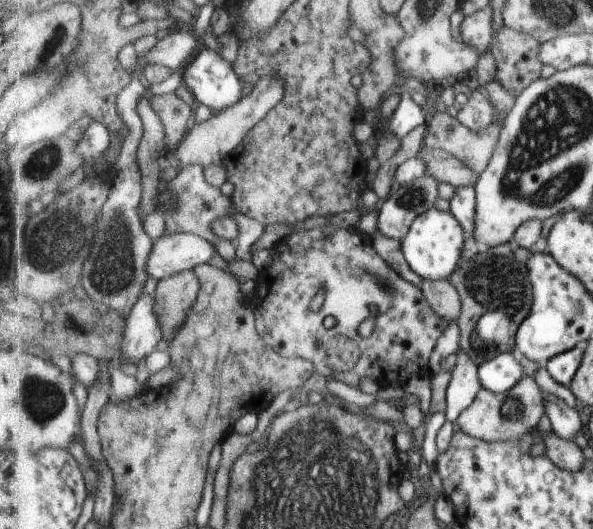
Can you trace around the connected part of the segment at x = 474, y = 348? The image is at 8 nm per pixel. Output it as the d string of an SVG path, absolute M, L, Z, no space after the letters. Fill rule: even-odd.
M507 243L489 248L488 251L479 253L471 260L463 258L461 268L458 268L451 277L462 294L464 304L459 320L461 349L465 349L469 354L475 354L480 362L490 361L500 354L495 342L489 342L480 336L479 323L488 312L504 312L513 320L517 316L523 316L523 320L527 320L533 313L536 301L535 285L528 264L517 258L515 250L512 243Z

